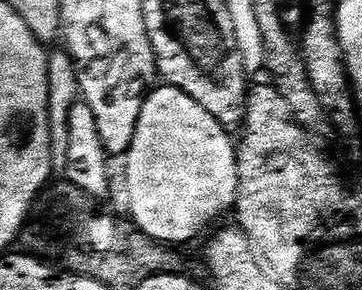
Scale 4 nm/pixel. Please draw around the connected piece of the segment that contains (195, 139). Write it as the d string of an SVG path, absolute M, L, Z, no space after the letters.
M160 84L153 89L148 99L144 101L142 116L138 120L138 128L134 132L132 147L128 149L126 155L126 161L128 161L126 173L130 180L130 196L127 201L132 205L130 218L142 233L165 244L184 244L180 242L188 242L191 238L198 237L219 214L224 214L227 210L229 213L235 207L236 198L240 195L240 177L238 176L238 164L236 163L237 147L234 142L228 139L228 134L229 131L221 126L218 120L214 120L214 116L210 116L210 112L206 112L206 108L202 108L189 94L182 92L178 87Z

